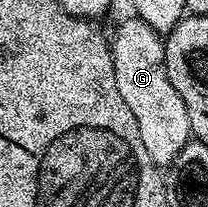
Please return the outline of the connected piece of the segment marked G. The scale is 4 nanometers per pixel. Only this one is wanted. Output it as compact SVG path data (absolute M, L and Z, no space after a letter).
M138 16L130 17L116 28L115 42L113 38L110 43L117 89L137 119L137 129L141 131L145 152L149 152L156 166L167 168L187 142L192 141L189 112L185 112L185 100L177 96L177 88L173 88L169 80L164 39L156 30L149 28L145 20Z

